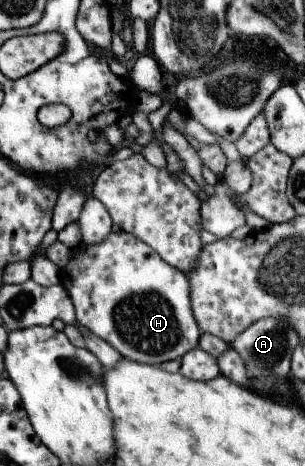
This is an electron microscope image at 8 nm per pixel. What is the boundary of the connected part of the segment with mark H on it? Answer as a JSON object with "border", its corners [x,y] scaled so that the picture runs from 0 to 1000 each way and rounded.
{"border":[[[397,496],[377,502],[364,498],[321,524],[266,526],[249,536],[233,539],[230,554],[210,569],[210,575],[197,579],[197,586],[210,586],[210,597],[197,599],[197,609],[220,622],[223,635],[239,652],[246,689],[282,704],[285,710],[295,710],[302,719],[318,721],[325,727],[354,736],[374,751],[384,751],[400,768],[449,779],[518,785],[528,777],[544,773],[584,773],[607,755],[646,742],[659,712],[646,702],[623,661],[620,614],[607,588],[590,584],[580,575],[561,573],[548,562],[538,562],[482,524],[472,524],[426,500]]]}

